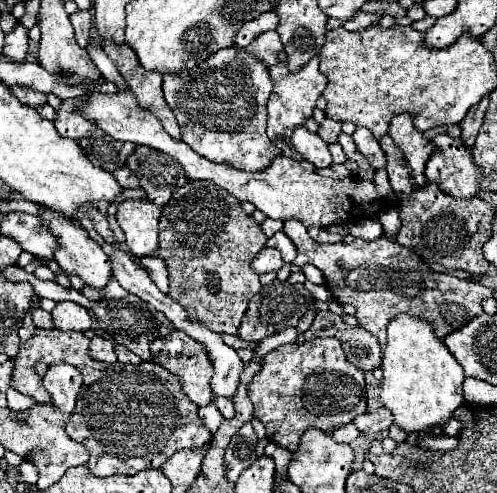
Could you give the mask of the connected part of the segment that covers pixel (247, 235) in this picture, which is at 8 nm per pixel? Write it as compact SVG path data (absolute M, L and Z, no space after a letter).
M187 181L179 187L159 219L159 249L155 257L163 257L169 269L169 297L179 301L191 321L203 323L215 333L237 335L241 317L247 311L251 297L261 289L259 275L251 269L253 257L265 247L267 235L261 225L241 209L241 203L231 193L211 185L209 181Z

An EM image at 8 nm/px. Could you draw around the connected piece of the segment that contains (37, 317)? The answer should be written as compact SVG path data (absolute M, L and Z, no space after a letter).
M37 307L37 309L33 311L33 323L35 323L35 327L39 327L39 329L51 329L51 327L53 327L53 317L51 317L51 313L47 313L47 311L43 311L41 307Z

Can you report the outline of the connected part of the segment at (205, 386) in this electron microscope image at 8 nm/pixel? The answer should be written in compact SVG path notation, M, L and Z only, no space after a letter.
M175 331L171 333L167 339L165 337L159 337L155 339L155 343L151 343L151 353L153 353L153 361L163 365L165 369L169 369L171 373L179 375L181 379L181 385L183 385L183 391L187 393L187 397L203 407L203 405L209 405L215 397L213 389L211 389L211 377L213 377L213 361L209 359L209 353L205 349L205 345L201 345L199 341L187 337L183 331Z

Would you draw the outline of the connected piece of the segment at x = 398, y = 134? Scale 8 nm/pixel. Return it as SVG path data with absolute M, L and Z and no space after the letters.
M397 115L389 125L389 135L397 147L403 147L403 155L413 171L413 183L417 187L425 187L425 161L435 151L435 145L427 141L417 129L413 129L411 115Z

